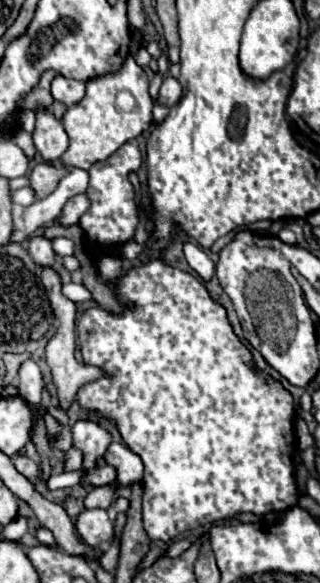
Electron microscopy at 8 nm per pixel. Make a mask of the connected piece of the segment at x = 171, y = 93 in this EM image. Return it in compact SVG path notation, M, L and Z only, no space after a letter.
M165 76L163 84L161 84L161 90L159 90L159 98L157 102L163 104L163 106L175 106L181 98L181 84L177 78L171 78L171 76Z

